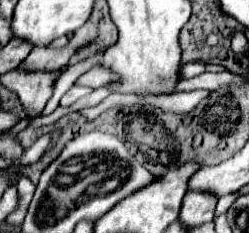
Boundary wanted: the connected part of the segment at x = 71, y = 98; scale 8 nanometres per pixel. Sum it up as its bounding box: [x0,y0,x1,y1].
[60,85,94,107]

